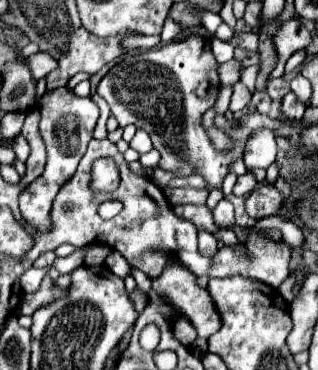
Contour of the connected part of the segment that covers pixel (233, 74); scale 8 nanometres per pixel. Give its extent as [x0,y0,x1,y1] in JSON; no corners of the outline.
[218,58,242,84]

